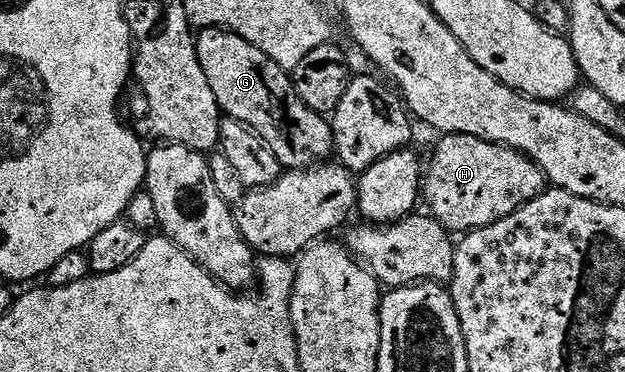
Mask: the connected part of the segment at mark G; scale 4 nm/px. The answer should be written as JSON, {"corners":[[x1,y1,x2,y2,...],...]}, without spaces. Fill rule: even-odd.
{"corners":[[205,28,196,35,199,64,203,64,203,73,207,75,207,84,211,84,211,92,215,92,215,100,221,105,224,117,234,118,246,128,252,130,258,138,262,138,267,148,281,162,286,171,308,170,324,163,328,154,334,153,333,128,330,119,324,114,316,114,297,94,293,86,290,71,285,70,271,56,255,48,243,36,232,34,230,30]]}

